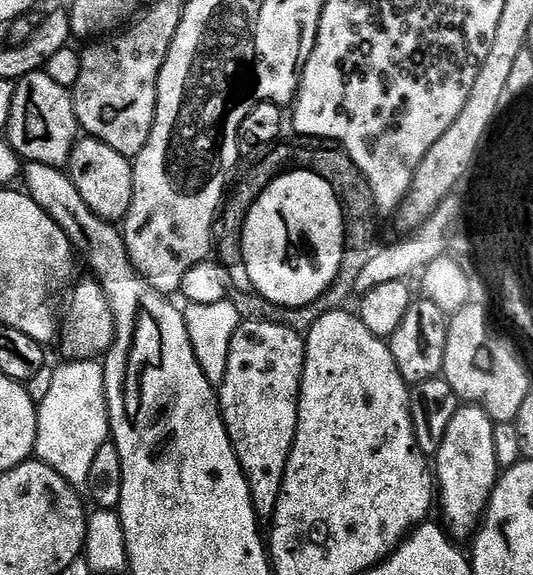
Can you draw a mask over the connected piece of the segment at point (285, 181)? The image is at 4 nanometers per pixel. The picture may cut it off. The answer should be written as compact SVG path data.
M285 171L269 182L252 204L244 222L240 248L244 253L242 268L248 271L248 280L253 284L254 292L278 307L300 308L319 299L336 280L344 252L344 218L339 199L330 183L317 171L292 171Z

